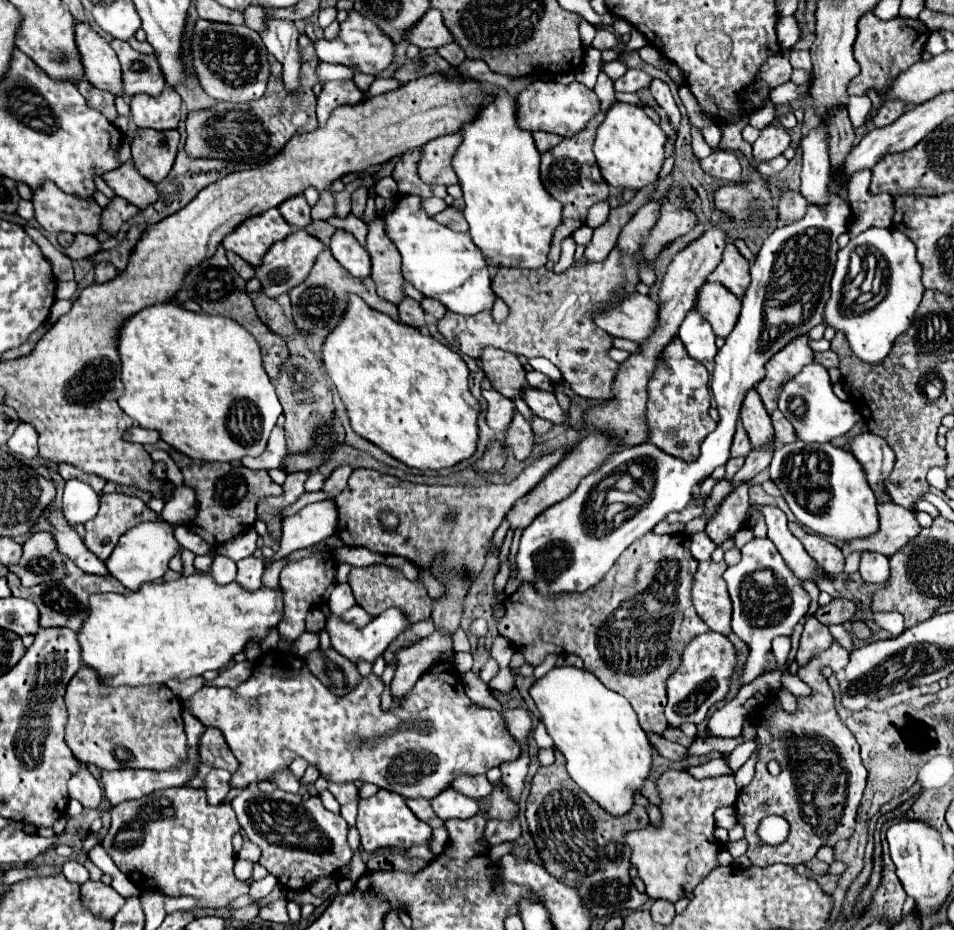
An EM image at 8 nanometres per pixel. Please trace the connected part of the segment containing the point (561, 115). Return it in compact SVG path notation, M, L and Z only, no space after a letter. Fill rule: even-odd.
M536 80L526 90L522 90L516 98L518 102L518 124L524 130L536 132L556 132L560 136L574 136L578 130L586 126L586 122L600 112L600 100L594 94L594 90L588 90L580 82L572 84L558 84L558 82L544 82Z

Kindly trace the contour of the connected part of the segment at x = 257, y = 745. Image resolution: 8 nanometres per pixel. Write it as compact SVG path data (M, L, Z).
M270 652L270 654L264 654L264 656L254 664L254 670L252 670L250 678L248 678L246 682L242 682L236 690L232 690L232 688L204 686L202 690L198 690L192 698L184 700L182 704L184 704L184 708L188 708L204 726L214 726L214 728L220 728L220 730L222 730L222 734L224 734L224 738L226 738L226 742L228 742L232 754L234 754L236 760L240 762L238 772L232 774L232 780L230 780L230 786L232 786L232 788L238 788L238 790L248 788L250 784L256 784L256 782L262 782L262 780L272 780L272 772L276 772L278 768L288 768L288 766L292 764L292 760L294 760L296 756L300 756L300 758L308 760L310 766L316 766L316 768L320 770L320 774L328 778L328 782L334 782L334 784L346 784L346 782L360 782L360 784L364 784L364 782L372 782L372 784L378 784L378 786L384 788L384 790L394 790L394 792L398 792L398 794L404 796L404 798L428 798L428 800L430 800L430 798L434 798L438 792L442 792L444 788L448 788L448 786L452 784L452 780L454 780L458 774L486 774L492 766L500 766L502 762L506 762L506 760L516 760L516 758L520 756L520 746L518 746L518 742L512 738L512 734L504 728L502 716L500 716L496 710L482 710L482 708L478 708L478 706L466 696L466 692L462 694L462 684L458 682L456 674L452 674L452 678L448 678L448 682L446 682L446 680L442 680L440 676L436 676L432 670L424 672L424 674L418 678L418 682L414 684L414 688L412 688L404 698L400 698L400 700L398 700L398 698L392 698L392 706L390 706L388 710L382 710L382 706L380 706L380 698L382 698L384 688L386 688L386 684L382 682L382 678L378 678L376 674L368 674L368 676L362 678L360 684L358 684L352 692L348 692L346 696L334 696L334 694L330 694L330 692L324 688L324 684L322 684L316 676L312 676L312 672L308 670L308 666L306 666L306 662L304 662L302 658L292 656L292 654L284 654L284 652Z

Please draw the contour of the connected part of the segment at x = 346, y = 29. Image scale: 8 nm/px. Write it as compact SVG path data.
M350 12L348 20L340 24L338 38L334 38L334 40L324 40L324 38L314 40L314 50L316 50L318 58L324 60L324 62L344 64L344 66L350 66L350 68L356 66L360 72L376 76L378 72L386 70L388 64L392 62L394 42L384 32L380 32L380 28L372 20L360 16L358 12Z

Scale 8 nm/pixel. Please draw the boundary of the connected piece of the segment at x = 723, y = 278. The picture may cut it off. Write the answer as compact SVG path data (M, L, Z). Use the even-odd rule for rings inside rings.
M726 242L722 260L712 270L708 280L720 282L722 286L726 286L738 298L744 296L744 290L750 284L750 268L748 268L748 260L736 250L736 246L732 242Z

